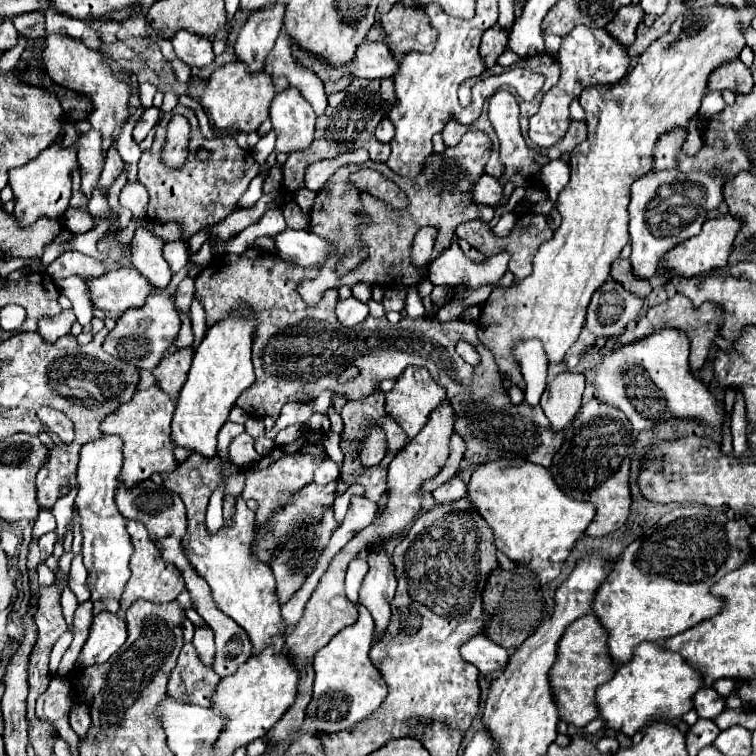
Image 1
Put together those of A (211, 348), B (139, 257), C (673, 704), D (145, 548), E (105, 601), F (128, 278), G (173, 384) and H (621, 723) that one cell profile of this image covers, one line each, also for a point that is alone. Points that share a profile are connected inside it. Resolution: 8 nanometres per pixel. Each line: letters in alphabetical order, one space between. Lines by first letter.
A
B
C H
D
E
F
G

